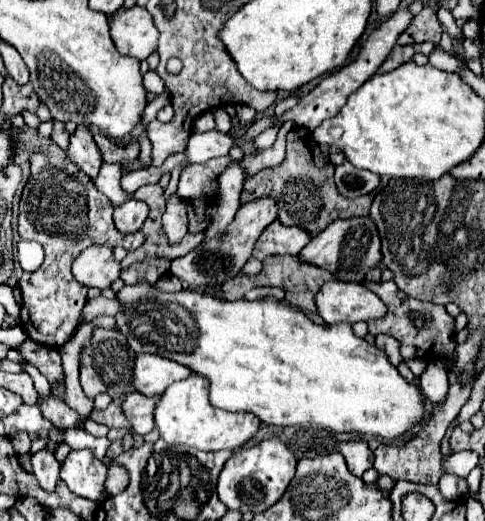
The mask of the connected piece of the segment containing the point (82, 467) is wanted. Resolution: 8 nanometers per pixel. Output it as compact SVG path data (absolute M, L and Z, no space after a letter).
M87 448L71 450L61 464L61 480L69 486L69 490L93 502L101 500L101 492L105 490L105 476L105 464L97 460Z

